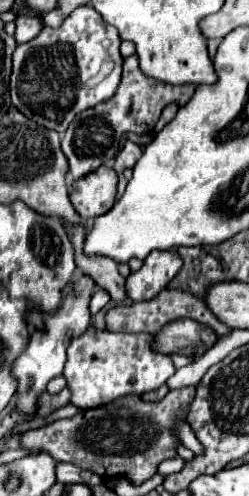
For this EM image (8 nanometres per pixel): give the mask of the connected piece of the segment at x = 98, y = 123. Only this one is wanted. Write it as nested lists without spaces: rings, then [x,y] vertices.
[[[134,56],[126,58],[122,64],[122,80],[120,80],[118,92],[110,100],[84,110],[78,116],[78,120],[74,120],[68,126],[68,130],[62,138],[62,150],[68,156],[72,178],[78,180],[84,174],[90,174],[92,170],[96,170],[98,166],[110,164],[118,152],[120,136],[124,136],[126,132],[143,134],[154,130],[154,124],[160,118],[160,112],[168,104],[176,102],[178,106],[184,106],[192,98],[192,94],[194,94],[192,84],[164,86],[162,82],[152,82],[150,78],[144,78],[144,74],[140,74],[138,60]]]

